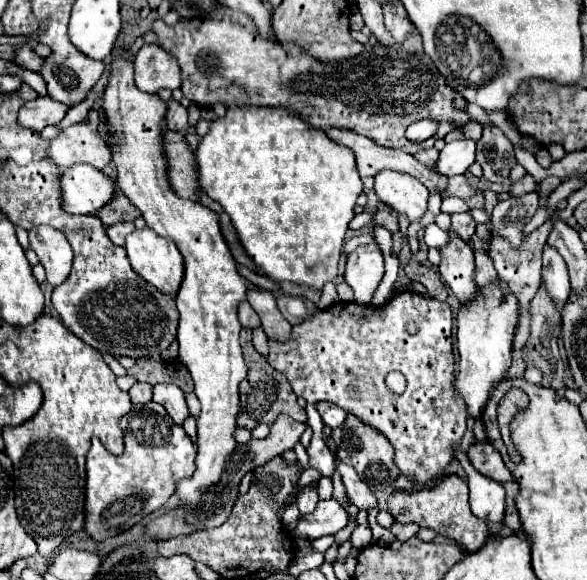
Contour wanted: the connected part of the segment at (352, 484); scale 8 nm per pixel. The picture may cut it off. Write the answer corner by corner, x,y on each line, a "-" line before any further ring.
338,463
336,465
336,471
340,473
342,477
342,483
346,487
346,493
350,497
350,501
358,507
358,509
370,509
370,507
376,507
376,497
374,493
366,487
366,483
358,477
358,473
348,467
346,463

